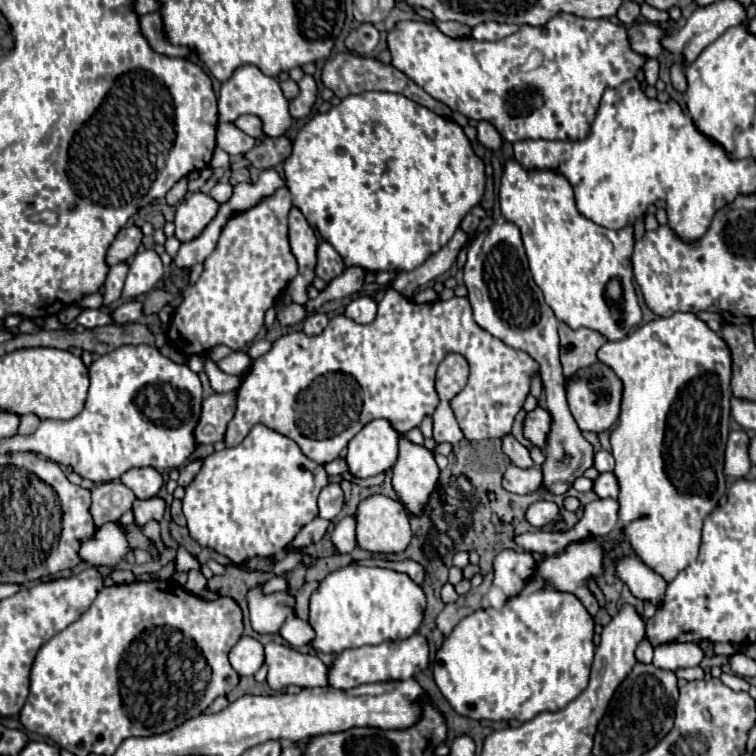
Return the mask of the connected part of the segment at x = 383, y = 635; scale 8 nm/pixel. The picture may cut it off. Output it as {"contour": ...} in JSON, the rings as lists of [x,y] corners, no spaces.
{"contour":[[[349,565],[329,573],[313,591],[309,601],[309,625],[315,631],[311,649],[339,655],[351,647],[379,645],[407,639],[417,633],[427,601],[423,589],[409,575],[383,567]]]}

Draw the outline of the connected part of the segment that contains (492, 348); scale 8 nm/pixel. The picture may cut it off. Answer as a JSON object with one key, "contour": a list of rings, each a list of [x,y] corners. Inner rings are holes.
{"contour":[[[389,287],[385,297],[379,301],[377,317],[367,325],[355,323],[345,315],[335,315],[319,335],[305,335],[303,331],[281,335],[271,345],[271,349],[255,361],[249,375],[241,381],[241,387],[237,391],[237,409],[227,425],[225,445],[239,445],[255,423],[263,423],[293,439],[307,457],[325,465],[337,459],[347,447],[349,439],[353,439],[353,435],[357,435],[361,427],[365,427],[373,419],[389,419],[399,433],[407,433],[413,427],[419,427],[427,415],[433,415],[435,407],[439,405],[435,391],[435,371],[439,361],[451,351],[461,353],[467,359],[471,371],[465,389],[451,401],[453,413],[465,437],[469,441],[477,441],[509,435],[515,415],[523,409],[523,403],[529,395],[531,379],[533,373],[539,371],[539,363],[525,351],[513,349],[481,329],[473,321],[467,297],[453,297],[449,301],[439,299],[421,305]]]}

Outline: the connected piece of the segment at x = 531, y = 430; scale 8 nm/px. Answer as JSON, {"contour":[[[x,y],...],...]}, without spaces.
{"contour":[[[535,407],[531,413],[527,413],[523,431],[525,431],[525,437],[533,445],[543,449],[547,439],[549,439],[549,433],[551,433],[551,415],[549,415],[549,411],[545,411],[541,407]]]}

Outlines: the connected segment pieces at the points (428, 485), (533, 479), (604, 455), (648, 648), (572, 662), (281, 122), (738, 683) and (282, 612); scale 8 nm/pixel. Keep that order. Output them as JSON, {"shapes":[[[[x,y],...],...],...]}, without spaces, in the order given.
{"shapes":[[[[401,435],[399,459],[393,467],[393,489],[411,515],[423,515],[427,501],[437,487],[437,479],[439,467],[433,453]]],[[[509,465],[505,475],[503,475],[503,487],[511,493],[519,495],[529,495],[539,489],[543,489],[543,475],[539,467],[531,469],[519,469],[515,465]]],[[[597,451],[593,465],[595,465],[595,469],[599,473],[605,473],[605,471],[613,471],[615,461],[613,461],[613,455],[609,451]]],[[[643,639],[643,641],[639,643],[637,651],[635,651],[635,657],[637,657],[637,661],[639,661],[639,663],[649,665],[649,663],[651,663],[651,659],[653,659],[653,645],[651,645],[647,639]]],[[[542,580],[525,587],[503,609],[479,609],[461,619],[443,641],[433,661],[435,683],[449,705],[463,717],[489,721],[529,721],[541,711],[559,711],[587,687],[594,659],[594,620],[573,593],[557,591]]],[[[243,65],[235,69],[231,79],[227,79],[219,91],[219,121],[221,123],[233,123],[239,116],[251,113],[263,121],[263,133],[267,137],[281,137],[287,133],[287,129],[291,127],[291,115],[287,107],[289,107],[289,101],[283,97],[279,83],[273,77],[265,75],[255,65]]],[[[723,673],[723,675],[721,675],[721,681],[723,681],[727,687],[735,689],[735,691],[747,691],[747,689],[749,689],[749,685],[745,683],[745,679],[741,679],[741,677],[737,677],[737,675],[731,675],[731,673]]],[[[253,589],[247,595],[251,611],[251,627],[257,633],[279,633],[283,621],[293,613],[293,595],[287,591],[263,595],[261,589]]]]}

